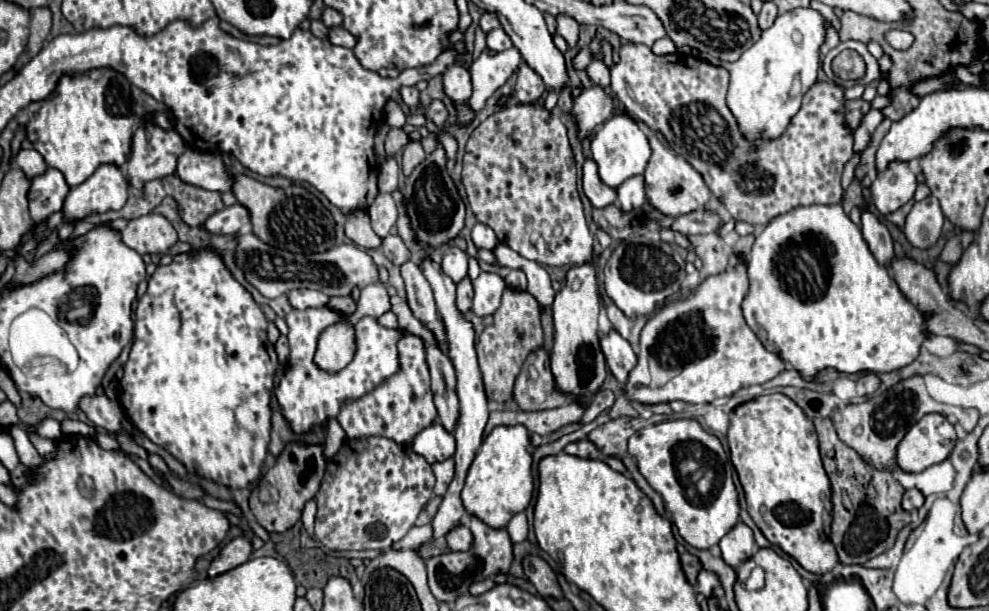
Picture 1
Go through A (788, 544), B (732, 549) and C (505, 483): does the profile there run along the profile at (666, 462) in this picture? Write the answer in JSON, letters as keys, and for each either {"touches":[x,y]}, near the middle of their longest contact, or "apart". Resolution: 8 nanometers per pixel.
{"A":{"touches":[730,462]},"B":{"touches":[727,532]},"C":"apart"}

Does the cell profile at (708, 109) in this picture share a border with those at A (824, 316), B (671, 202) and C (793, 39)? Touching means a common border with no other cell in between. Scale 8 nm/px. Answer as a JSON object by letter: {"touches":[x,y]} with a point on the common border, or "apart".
{"A":{"touches":[801,205]},"B":{"touches":[697,171]},"C":{"touches":[735,118]}}

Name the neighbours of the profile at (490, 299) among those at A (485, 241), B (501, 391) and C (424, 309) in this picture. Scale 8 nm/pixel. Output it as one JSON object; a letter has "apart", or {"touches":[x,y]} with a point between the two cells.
{"A":"apart","B":{"touches":[500,301]},"C":"apart"}

